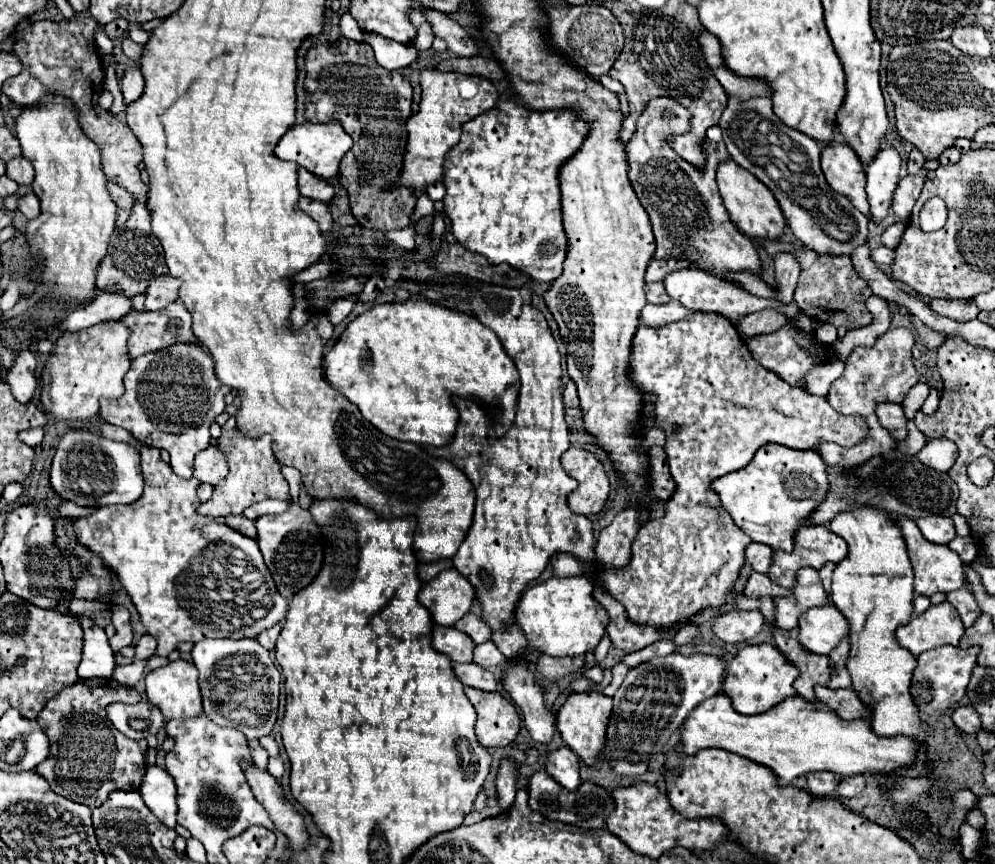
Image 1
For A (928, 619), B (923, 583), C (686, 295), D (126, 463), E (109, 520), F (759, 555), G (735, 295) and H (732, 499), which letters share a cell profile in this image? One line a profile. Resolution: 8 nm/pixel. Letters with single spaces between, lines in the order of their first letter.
A
B
C G
D
E
F
H

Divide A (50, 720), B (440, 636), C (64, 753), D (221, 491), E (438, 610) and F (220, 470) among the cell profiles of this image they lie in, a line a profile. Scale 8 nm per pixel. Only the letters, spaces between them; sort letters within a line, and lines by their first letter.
A C
B
D
E
F

